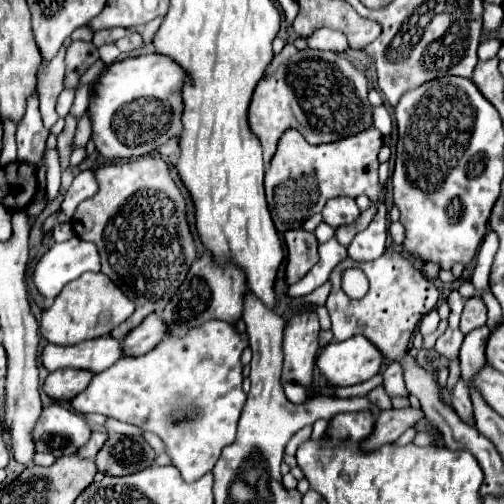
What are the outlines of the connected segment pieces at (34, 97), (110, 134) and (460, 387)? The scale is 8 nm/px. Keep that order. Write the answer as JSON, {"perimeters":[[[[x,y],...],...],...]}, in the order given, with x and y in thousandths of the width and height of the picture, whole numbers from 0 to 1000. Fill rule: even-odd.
{"perimeters":[[[[75,179],[71,187],[60,187],[52,198],[52,222],[44,238],[36,242],[32,258],[32,286],[36,286],[36,317],[60,321],[71,333],[79,333],[79,313],[87,306],[95,262],[83,250],[83,234],[75,226]]],[[[286,107],[218,127],[179,175],[179,242],[190,298],[210,313],[274,313],[361,258],[357,179],[369,143],[329,111]]],[[[913,750],[905,758],[905,766],[897,770],[893,778],[893,794],[897,794],[897,810],[905,813],[905,821],[925,837],[925,841],[937,841],[940,845],[940,833],[937,833],[937,794],[933,794],[933,770],[929,762]]]]}

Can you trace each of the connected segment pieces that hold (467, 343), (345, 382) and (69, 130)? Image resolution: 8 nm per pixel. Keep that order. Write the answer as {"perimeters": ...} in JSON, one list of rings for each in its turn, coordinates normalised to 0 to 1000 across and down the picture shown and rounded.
{"perimeters":[[[[952,647],[948,655],[937,655],[921,667],[917,690],[913,690],[913,726],[917,726],[917,750],[933,758],[933,750],[960,726],[964,718],[964,671],[972,667],[972,655],[964,647]]],[[[714,663],[683,679],[655,679],[627,710],[627,726],[667,766],[702,766],[734,754],[754,738],[758,718],[746,687]]],[[[131,230],[131,250],[115,266],[115,310],[119,310],[119,333],[131,337],[139,329],[139,306],[143,306],[143,278],[151,258],[151,234]]]]}

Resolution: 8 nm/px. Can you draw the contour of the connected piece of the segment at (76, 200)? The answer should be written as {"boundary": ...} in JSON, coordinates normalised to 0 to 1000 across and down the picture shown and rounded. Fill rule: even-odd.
{"boundary":[[[167,337],[167,341],[159,341],[159,345],[147,353],[139,377],[135,377],[131,389],[127,389],[123,421],[127,421],[135,433],[143,433],[151,409],[155,409],[163,397],[187,389],[190,381],[194,381],[194,365],[190,365],[187,341],[183,341],[183,337]]]}

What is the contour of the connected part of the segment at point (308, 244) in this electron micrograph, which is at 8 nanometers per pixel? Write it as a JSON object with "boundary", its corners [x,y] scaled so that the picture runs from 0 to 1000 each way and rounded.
{"boundary":[[[571,456],[563,464],[563,480],[571,492],[571,524],[567,524],[567,563],[583,563],[599,556],[615,532],[631,520],[631,476],[619,460],[607,456]]]}

